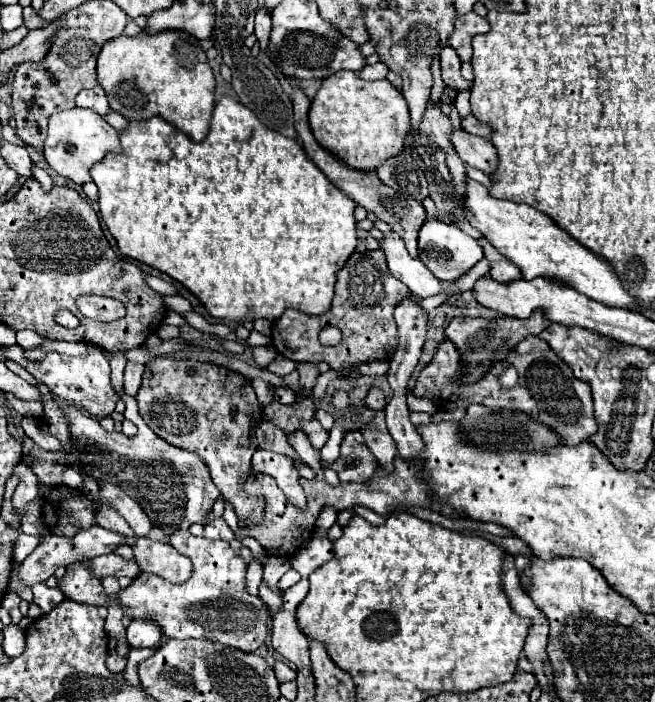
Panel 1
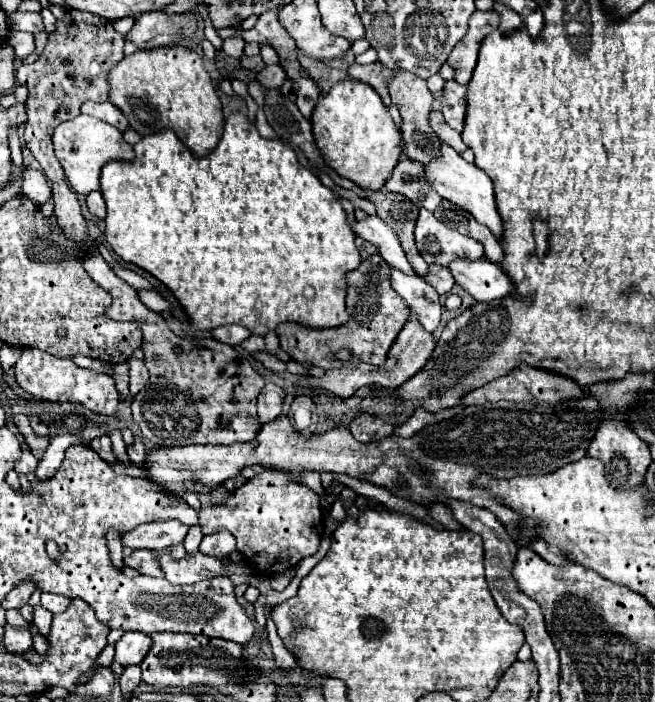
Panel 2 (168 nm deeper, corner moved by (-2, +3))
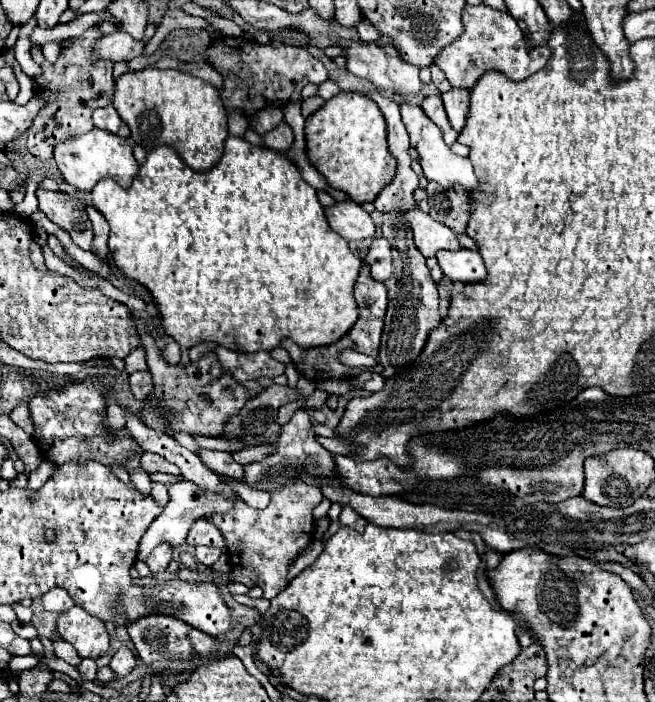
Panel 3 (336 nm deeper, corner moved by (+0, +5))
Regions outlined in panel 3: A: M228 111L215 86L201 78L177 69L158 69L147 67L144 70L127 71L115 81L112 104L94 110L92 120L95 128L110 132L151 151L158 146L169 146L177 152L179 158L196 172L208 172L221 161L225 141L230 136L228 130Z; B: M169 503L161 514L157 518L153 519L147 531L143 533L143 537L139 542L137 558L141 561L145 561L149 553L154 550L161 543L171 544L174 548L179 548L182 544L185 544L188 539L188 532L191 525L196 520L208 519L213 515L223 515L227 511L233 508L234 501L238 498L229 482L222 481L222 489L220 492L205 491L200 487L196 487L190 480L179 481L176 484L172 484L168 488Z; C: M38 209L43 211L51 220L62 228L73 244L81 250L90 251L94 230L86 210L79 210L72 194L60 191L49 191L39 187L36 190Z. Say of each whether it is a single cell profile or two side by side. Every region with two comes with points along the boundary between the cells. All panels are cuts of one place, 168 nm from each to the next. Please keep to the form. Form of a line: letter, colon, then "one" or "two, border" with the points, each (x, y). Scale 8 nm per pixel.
A: two, border (112, 102), (112, 106), (120, 119), (129, 128), (130, 138)
B: one
C: one

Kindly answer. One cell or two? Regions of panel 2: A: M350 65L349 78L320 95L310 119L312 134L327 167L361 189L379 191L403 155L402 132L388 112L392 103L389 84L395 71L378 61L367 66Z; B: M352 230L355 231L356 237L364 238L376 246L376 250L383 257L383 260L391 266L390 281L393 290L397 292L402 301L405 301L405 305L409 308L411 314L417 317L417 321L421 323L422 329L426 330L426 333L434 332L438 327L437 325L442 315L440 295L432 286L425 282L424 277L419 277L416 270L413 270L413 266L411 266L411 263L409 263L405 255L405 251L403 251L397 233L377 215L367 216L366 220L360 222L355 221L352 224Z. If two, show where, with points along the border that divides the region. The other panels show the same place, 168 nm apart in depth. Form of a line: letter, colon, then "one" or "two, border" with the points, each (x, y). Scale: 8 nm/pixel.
A: two, border (349, 77), (368, 83), (387, 107)
B: two, border (391, 269), (394, 267), (408, 276), (417, 276)

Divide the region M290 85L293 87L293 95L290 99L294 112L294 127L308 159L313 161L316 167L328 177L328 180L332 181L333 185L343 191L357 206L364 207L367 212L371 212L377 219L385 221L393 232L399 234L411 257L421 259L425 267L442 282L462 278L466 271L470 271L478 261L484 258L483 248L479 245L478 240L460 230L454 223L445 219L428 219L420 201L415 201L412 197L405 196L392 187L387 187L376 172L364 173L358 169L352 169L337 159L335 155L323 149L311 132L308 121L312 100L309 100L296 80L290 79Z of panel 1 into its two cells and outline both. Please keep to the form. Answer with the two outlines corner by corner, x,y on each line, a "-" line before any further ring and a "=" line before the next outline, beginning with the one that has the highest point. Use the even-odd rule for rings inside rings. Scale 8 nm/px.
290,79
290,85
293,87
291,95
293,112
294,112
294,127
298,133
299,142
302,144
302,149
305,150
308,159
315,163
316,167
328,177
329,181
337,189
343,191
349,199
352,199
359,207
364,207
367,212
373,213
377,219
385,221
392,231
399,234
403,239
405,247
413,258
418,258
418,231
421,229
423,223
427,220
425,208
420,201
415,201
412,197
405,196
394,190
392,187
387,187
383,184
376,172
364,173
358,169
352,169
345,165
335,155
326,151
317,143
308,121
309,108
312,100
309,100
307,94
303,92
301,86
294,79
=
427,218
418,231
418,259
421,259
425,267
442,282
462,278
466,271
470,271
483,258
483,248
478,240
470,237
448,220

